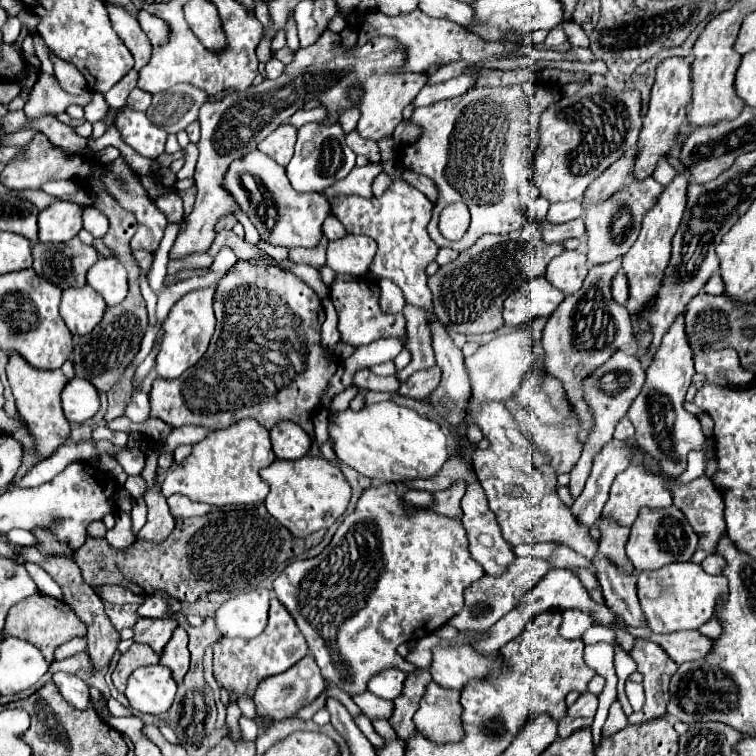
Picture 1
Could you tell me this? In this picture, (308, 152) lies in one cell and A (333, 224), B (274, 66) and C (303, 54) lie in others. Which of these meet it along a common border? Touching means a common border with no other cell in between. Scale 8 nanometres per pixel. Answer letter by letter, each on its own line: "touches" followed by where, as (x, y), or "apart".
A: apart
B: apart
C: touches (328, 122)

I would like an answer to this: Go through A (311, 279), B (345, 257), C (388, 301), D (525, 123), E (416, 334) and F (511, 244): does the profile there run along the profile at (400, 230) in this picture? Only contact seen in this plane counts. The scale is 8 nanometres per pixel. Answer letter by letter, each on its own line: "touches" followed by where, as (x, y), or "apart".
A: apart
B: touches (372, 239)
C: touches (396, 285)
D: touches (427, 229)
E: touches (420, 307)
F: touches (431, 295)

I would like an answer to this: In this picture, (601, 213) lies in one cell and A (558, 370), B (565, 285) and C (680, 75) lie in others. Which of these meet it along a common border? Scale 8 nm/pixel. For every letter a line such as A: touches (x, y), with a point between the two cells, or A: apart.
A: touches (607, 261)
B: touches (587, 258)
C: touches (641, 178)

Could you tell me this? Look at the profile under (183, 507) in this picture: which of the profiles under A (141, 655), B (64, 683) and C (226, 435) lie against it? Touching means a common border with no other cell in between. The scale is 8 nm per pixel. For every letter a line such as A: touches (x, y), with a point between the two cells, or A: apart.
A: apart
B: apart
C: touches (191, 499)

